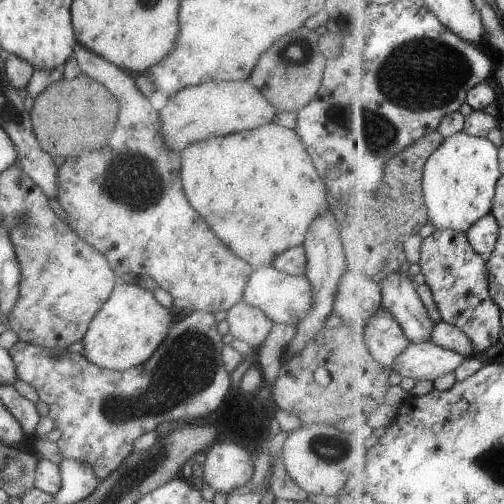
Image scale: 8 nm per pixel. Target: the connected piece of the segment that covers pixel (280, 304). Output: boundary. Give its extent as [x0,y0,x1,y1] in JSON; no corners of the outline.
[241,266,313,327]

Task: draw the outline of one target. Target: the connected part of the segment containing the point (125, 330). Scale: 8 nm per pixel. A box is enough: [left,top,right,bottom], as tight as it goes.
[80,283,171,371]

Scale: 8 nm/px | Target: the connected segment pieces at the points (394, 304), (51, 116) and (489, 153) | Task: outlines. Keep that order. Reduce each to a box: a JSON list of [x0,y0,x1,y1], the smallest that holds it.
[[381,269,435,342],[29,73,117,158],[423,131,501,233]]

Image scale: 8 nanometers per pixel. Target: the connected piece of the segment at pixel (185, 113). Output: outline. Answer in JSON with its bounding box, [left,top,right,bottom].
[159,81,279,150]

